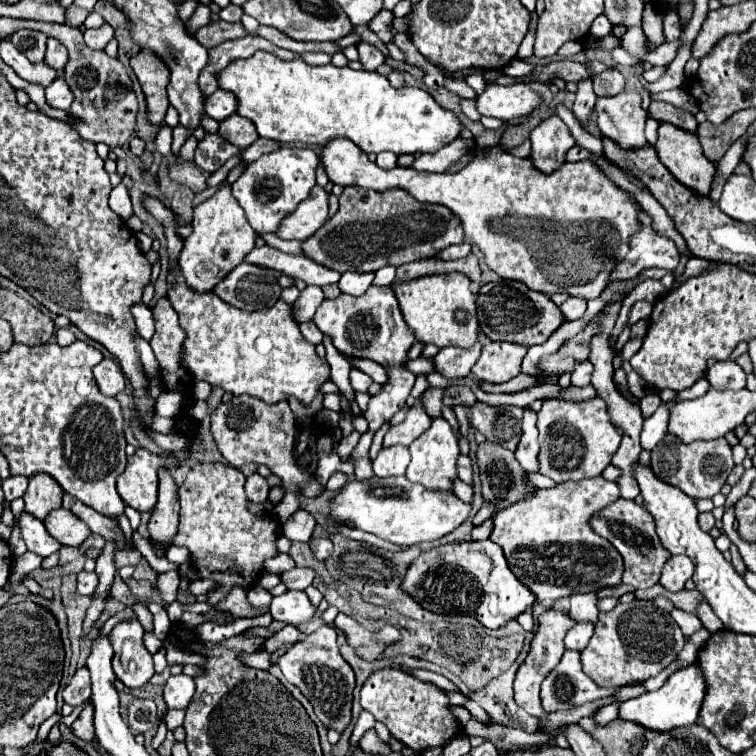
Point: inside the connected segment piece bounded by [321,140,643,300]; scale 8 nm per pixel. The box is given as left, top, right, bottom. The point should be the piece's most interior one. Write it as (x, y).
(566, 231)

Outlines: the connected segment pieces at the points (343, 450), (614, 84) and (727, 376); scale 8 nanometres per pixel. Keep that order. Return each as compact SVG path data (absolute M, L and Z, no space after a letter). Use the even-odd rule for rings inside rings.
M353 430L349 436L341 438L341 442L339 442L339 456L341 456L341 460L347 460L347 456L351 454L351 450L357 446L359 438L361 438L361 434L357 430Z
M607 68L605 72L593 76L593 84L595 84L597 96L615 96L615 94L623 92L625 78L617 68Z
M725 360L725 362L715 362L709 370L707 370L707 380L713 388L727 388L727 390L741 390L745 388L745 372L743 368L733 362L733 360Z

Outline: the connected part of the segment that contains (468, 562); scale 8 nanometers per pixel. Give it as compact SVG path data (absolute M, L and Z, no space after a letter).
M491 540L453 542L431 548L411 564L403 586L423 604L423 608L439 614L467 614L477 618L485 628L501 628L523 612L531 612L535 594L517 580L505 562L503 550Z

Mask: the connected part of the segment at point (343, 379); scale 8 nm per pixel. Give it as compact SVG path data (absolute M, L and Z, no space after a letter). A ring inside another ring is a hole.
M329 336L323 338L323 346L327 348L327 356L325 356L325 358L327 358L329 366L331 366L331 380L339 386L339 390L341 390L349 400L353 400L353 398L355 398L355 390L351 388L351 382L349 382L351 364L339 354L337 348L333 348Z

